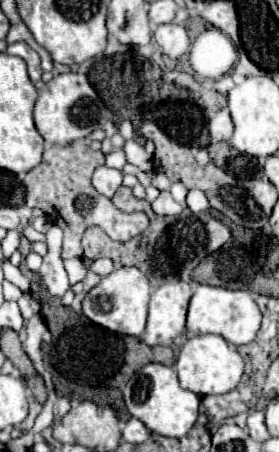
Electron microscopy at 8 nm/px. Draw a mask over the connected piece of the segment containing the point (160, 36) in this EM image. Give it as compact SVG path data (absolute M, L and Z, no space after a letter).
M159 25L155 31L155 41L161 47L161 51L171 59L179 59L189 51L189 35L183 25Z

